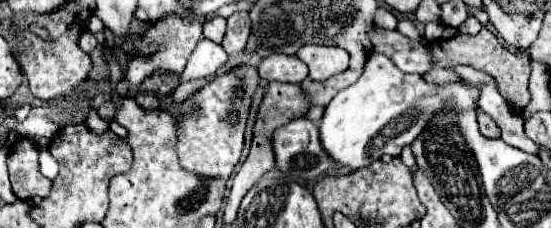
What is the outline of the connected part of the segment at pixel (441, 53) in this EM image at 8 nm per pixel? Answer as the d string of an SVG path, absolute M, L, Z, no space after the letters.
M482 27L482 31L478 35L462 35L458 33L452 39L438 39L432 41L428 45L430 55L432 55L432 69L422 77L426 83L434 83L434 85L446 85L446 83L456 83L460 81L460 77L454 73L456 65L470 65L474 69L486 71L488 75L492 75L496 79L498 91L500 95L506 99L506 103L510 105L512 111L520 113L528 103L530 103L530 91L528 91L528 79L530 79L530 57L524 53L514 53L508 51L498 37Z

